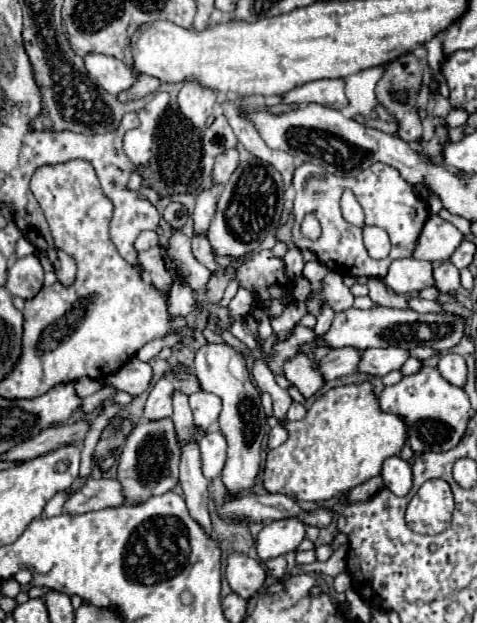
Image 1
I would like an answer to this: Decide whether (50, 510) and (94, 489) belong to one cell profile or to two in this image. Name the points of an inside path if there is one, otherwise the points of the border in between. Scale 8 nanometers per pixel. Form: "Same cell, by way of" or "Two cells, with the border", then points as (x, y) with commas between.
Two cells, with the border (65, 512), (65, 502), (74, 494), (74, 492)

